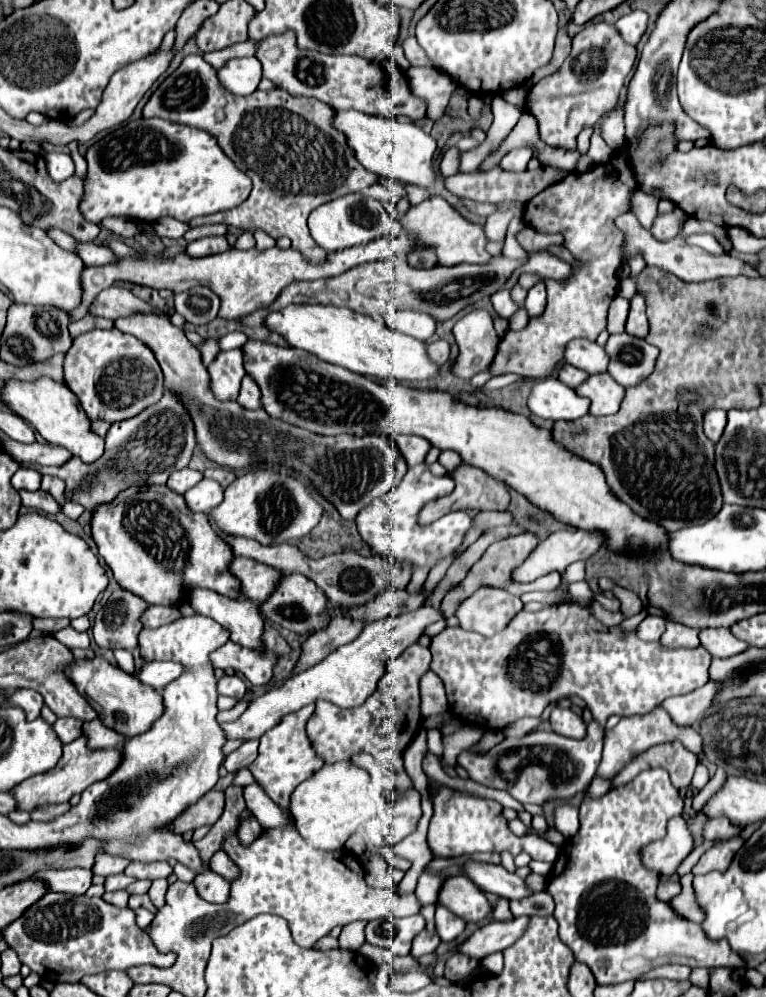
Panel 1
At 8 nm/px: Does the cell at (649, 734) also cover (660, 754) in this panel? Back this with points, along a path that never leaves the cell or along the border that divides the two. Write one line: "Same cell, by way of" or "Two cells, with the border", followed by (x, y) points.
Two cells, with the border (632, 760), (643, 753), (643, 751), (655, 745), (662, 745), (671, 741), (682, 741), (687, 749)

